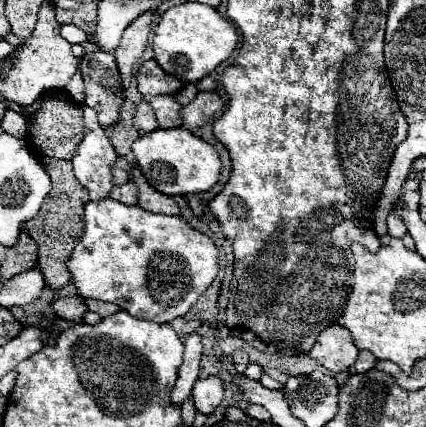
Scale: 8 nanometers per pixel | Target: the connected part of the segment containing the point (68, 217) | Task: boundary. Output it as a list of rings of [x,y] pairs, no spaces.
[[[38,153],[38,161],[52,179],[52,191],[44,199],[40,213],[34,219],[26,221],[26,231],[38,245],[38,269],[42,271],[46,283],[52,289],[60,289],[62,285],[66,285],[70,281],[66,261],[70,259],[70,253],[72,253],[78,237],[82,235],[84,203],[88,203],[90,197],[88,197],[86,189],[82,189],[82,185],[78,185],[78,179],[74,177],[74,171],[72,171],[72,161],[46,157],[44,153]]]

